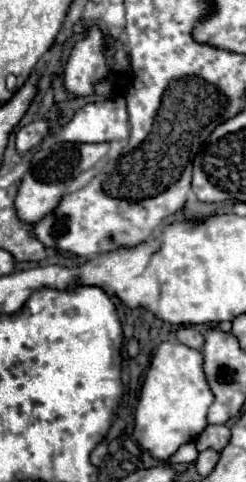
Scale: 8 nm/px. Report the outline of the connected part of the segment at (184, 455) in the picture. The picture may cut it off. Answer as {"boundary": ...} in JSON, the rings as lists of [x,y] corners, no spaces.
{"boundary":[[[189,442],[189,444],[183,444],[183,446],[181,446],[173,456],[171,456],[171,462],[185,462],[185,464],[193,464],[193,462],[197,460],[197,456],[199,456],[199,452],[197,452],[195,444]]]}

